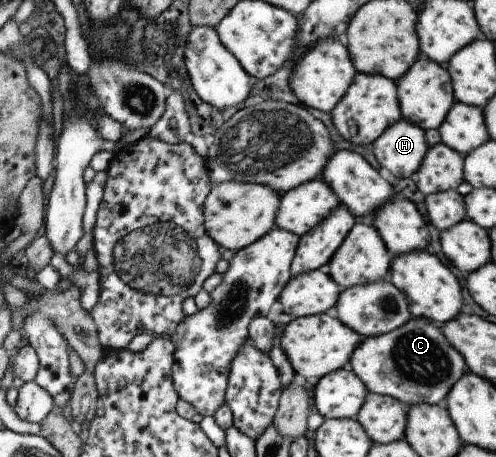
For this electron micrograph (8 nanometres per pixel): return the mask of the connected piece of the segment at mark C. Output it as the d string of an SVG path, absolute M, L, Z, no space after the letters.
M413 317L393 332L366 337L350 358L349 368L369 387L370 393L398 398L411 407L444 403L452 386L466 374L464 364L464 356L450 346L434 320Z

